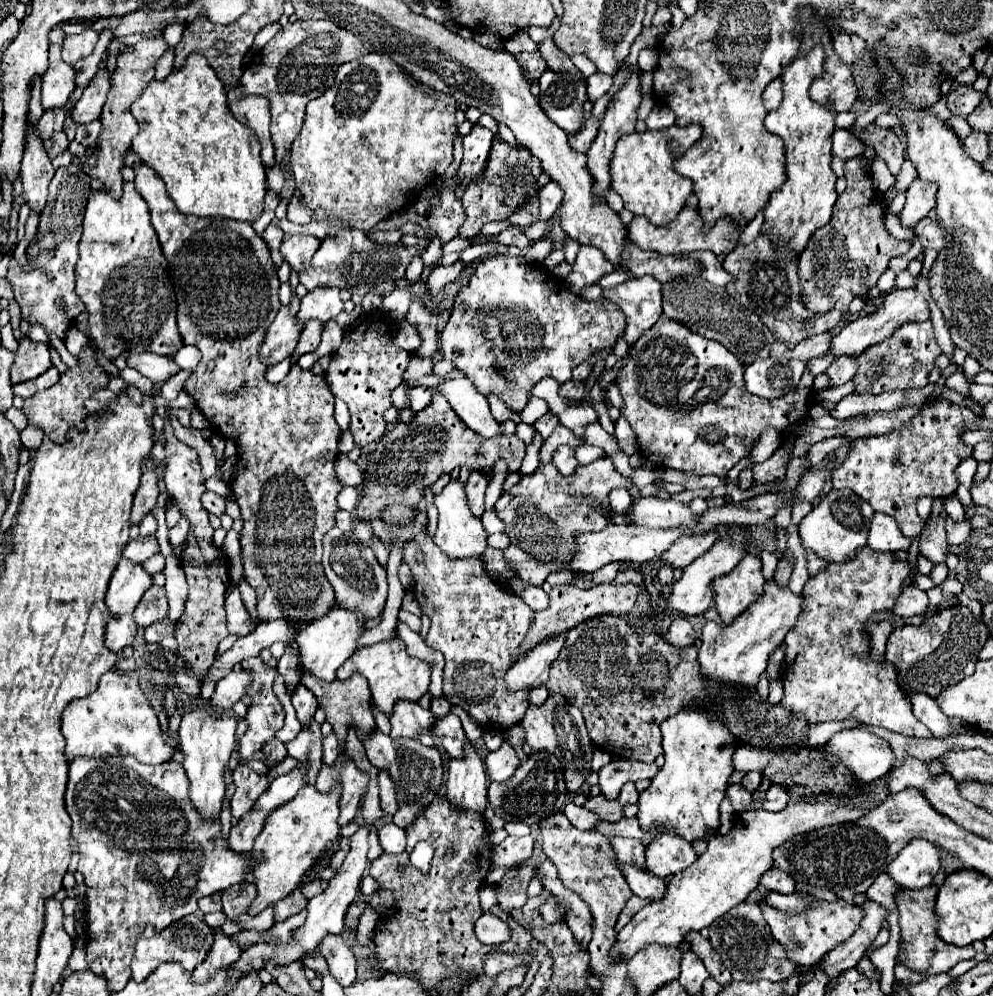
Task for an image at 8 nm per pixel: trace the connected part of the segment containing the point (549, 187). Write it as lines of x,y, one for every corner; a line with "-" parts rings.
551,181
543,189
539,189
539,199
541,199
539,219
547,221
559,209
561,199
563,199
563,191
561,191
561,187
555,181

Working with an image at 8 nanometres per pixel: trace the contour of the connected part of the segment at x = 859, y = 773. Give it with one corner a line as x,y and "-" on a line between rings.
865,727
835,733
823,747
833,757
849,765
851,773
859,781
883,779
893,765
897,765
895,753
889,743

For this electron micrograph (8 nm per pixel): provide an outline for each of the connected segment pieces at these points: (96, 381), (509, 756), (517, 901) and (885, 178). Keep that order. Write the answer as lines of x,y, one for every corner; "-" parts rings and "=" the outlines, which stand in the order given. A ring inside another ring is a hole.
85,347
75,359
77,359
77,367
67,367
61,373
61,379
57,385
25,399
25,405
23,405
23,413
27,415
29,425
35,425
45,433
45,437
57,443
69,437
71,427
85,431
85,417
93,417
93,413
89,413
85,407
85,399
89,399
91,393
97,389
107,389
107,383
109,383
109,375
97,363
97,353
91,347
=
503,743
501,749
489,753
485,757
485,767
487,767
487,775
491,777
491,781
505,781
509,779
515,769
519,767
519,757
515,753
515,749
509,743
=
521,865
503,875
503,879
495,885
497,893
497,905
503,911
513,911
525,905
527,901
527,885
533,877
533,867
531,865
=
877,155
877,157
875,157
875,161
873,161
871,173
873,173
873,185
875,185
875,189
877,189
879,193
889,191
889,187
891,187
891,185
893,185
893,181
895,181
895,177
891,175
891,171
887,169
885,161
883,161
879,155

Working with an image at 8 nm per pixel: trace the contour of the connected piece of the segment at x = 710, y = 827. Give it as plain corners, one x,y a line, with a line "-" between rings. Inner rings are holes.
701,707
693,709
681,709
677,715
669,717
661,725
663,733
663,753
665,753
665,765
659,769
659,773
653,777
651,787
639,795
639,811
637,811
637,821
641,823
641,831
651,831
659,829
661,833
673,833
679,835
685,841
697,841
705,839
707,835
717,835
719,829
719,805
725,797
725,787
727,779
733,773
731,757
733,757
733,735
723,727
723,723
715,717
711,719
707,711

